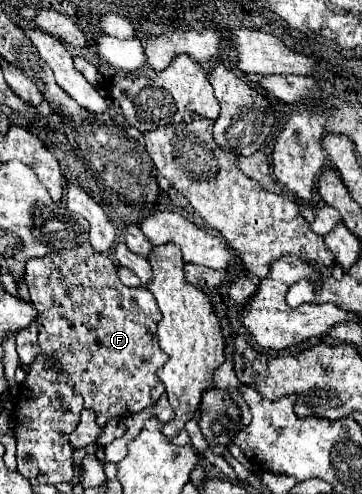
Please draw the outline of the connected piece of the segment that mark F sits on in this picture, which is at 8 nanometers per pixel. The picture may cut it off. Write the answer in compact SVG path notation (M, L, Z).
M86 242L74 250L62 250L42 260L28 260L24 276L30 288L30 302L38 310L36 326L40 330L38 340L42 354L46 356L46 368L52 368L52 364L58 362L58 372L62 370L70 376L74 392L84 398L84 408L96 412L100 428L104 428L112 418L126 418L152 406L164 394L158 368L168 360L168 356L158 348L156 326L162 316L152 292L144 286L124 286L116 270L118 268L108 254L94 252L92 244Z

